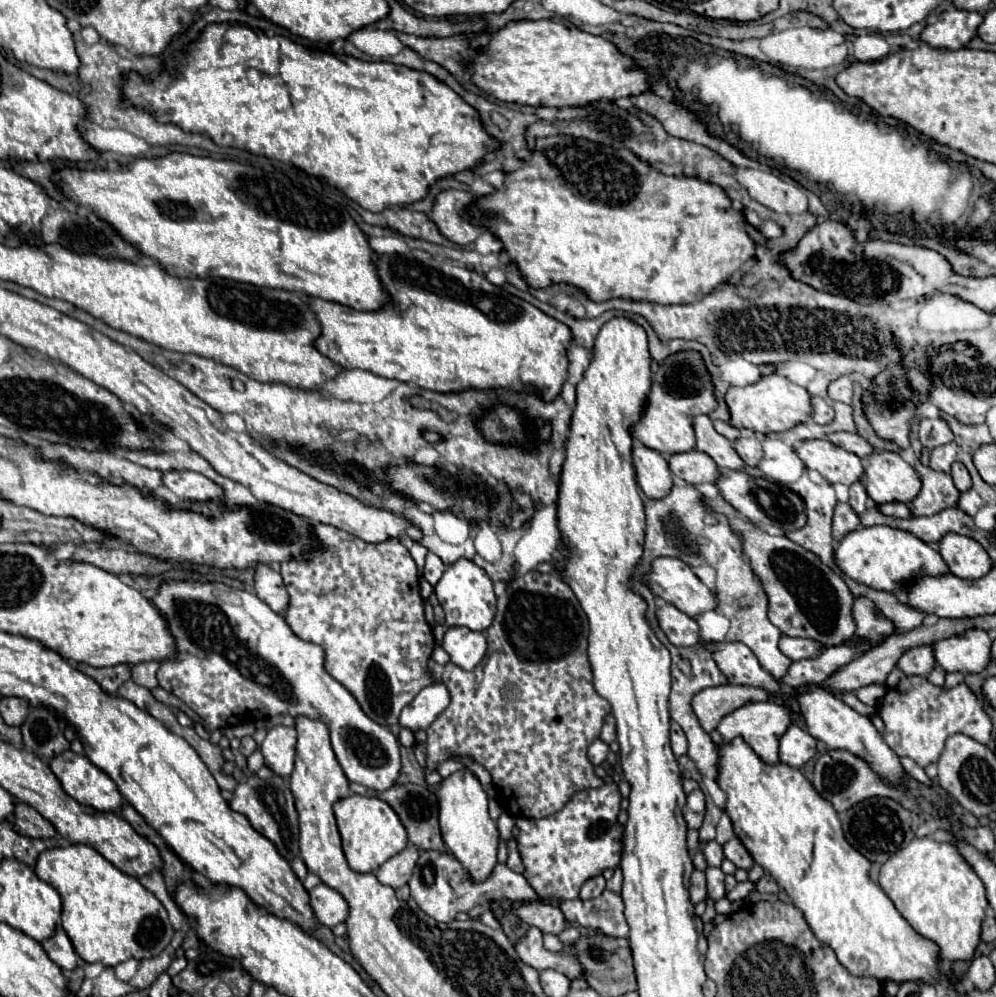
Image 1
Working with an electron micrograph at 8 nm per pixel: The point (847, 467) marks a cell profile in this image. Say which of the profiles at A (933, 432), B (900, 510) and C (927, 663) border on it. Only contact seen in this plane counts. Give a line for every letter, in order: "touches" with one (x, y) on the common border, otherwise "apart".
A: apart
B: apart
C: apart

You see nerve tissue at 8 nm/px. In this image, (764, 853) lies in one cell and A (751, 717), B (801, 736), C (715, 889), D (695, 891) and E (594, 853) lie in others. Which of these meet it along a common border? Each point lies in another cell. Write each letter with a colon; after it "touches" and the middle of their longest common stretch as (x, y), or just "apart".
A: touches (752, 749)
B: touches (790, 765)
C: apart
D: apart
E: apart

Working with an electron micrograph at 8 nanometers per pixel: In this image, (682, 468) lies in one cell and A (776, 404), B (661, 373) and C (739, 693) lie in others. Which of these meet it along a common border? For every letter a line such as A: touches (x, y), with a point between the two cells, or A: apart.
A: apart
B: touches (681, 452)
C: apart

